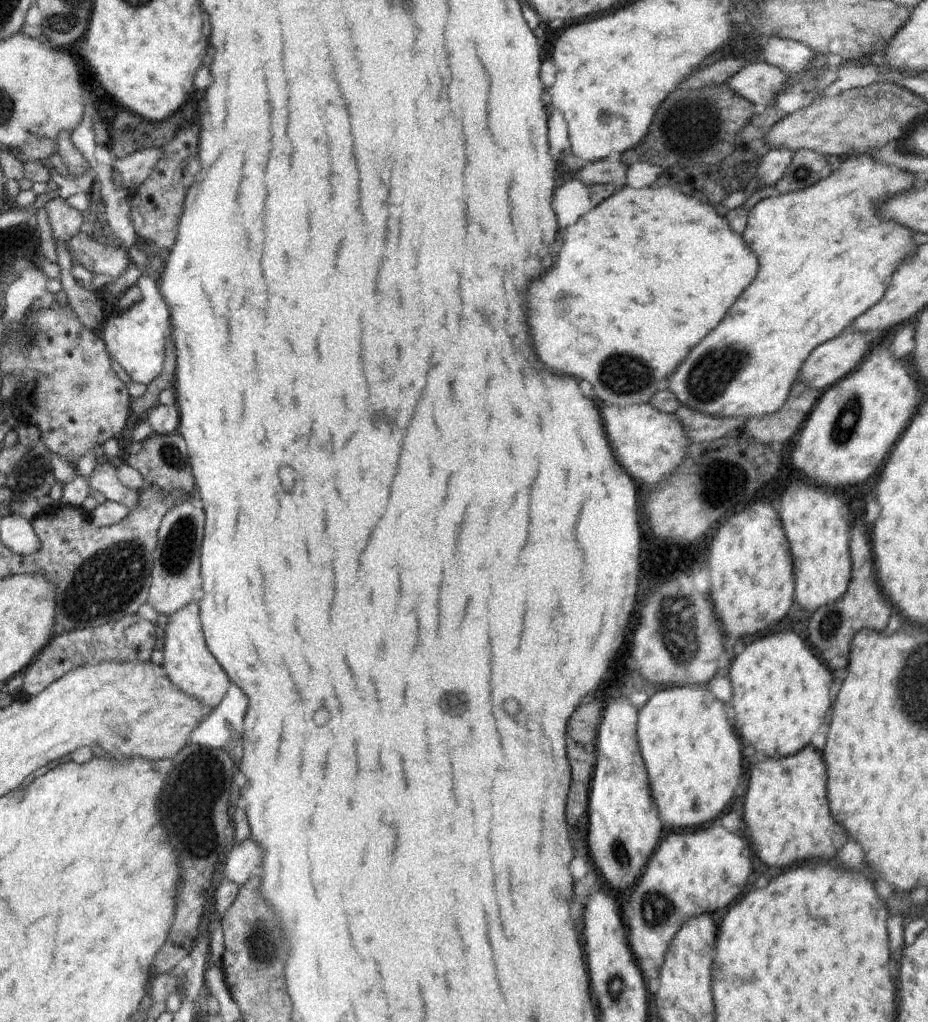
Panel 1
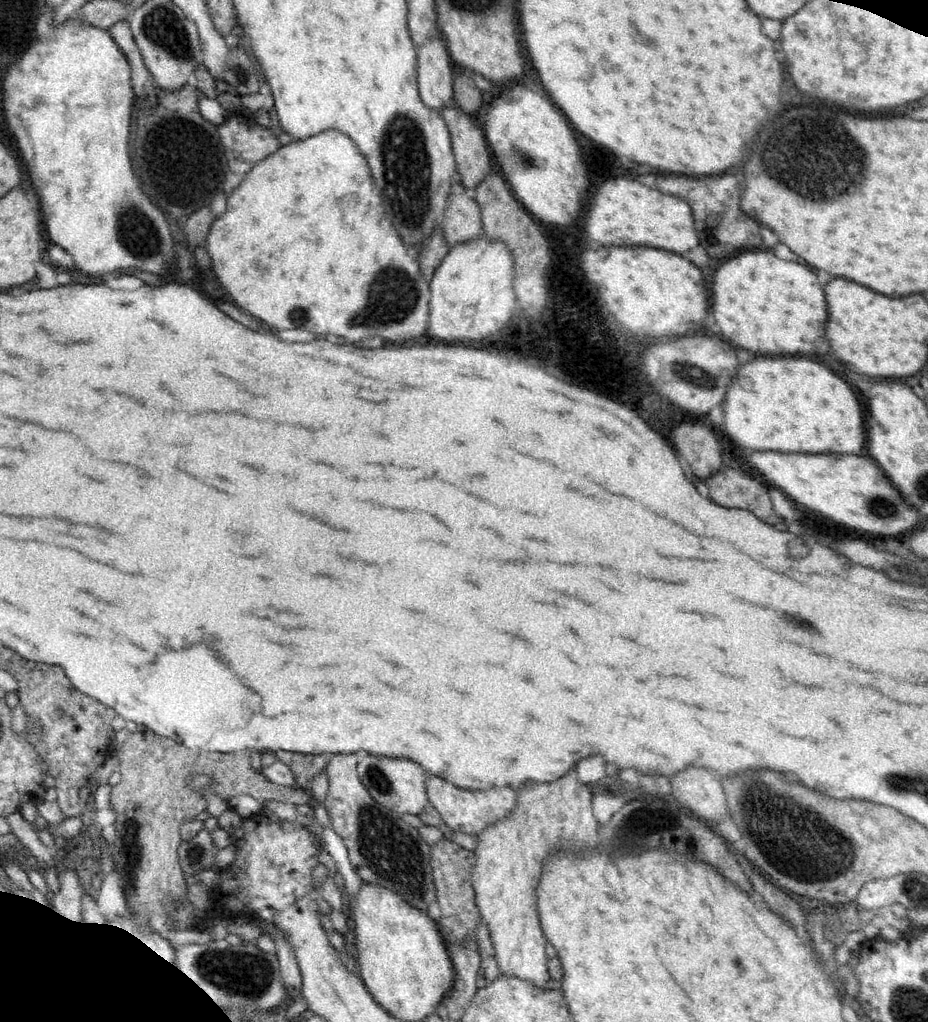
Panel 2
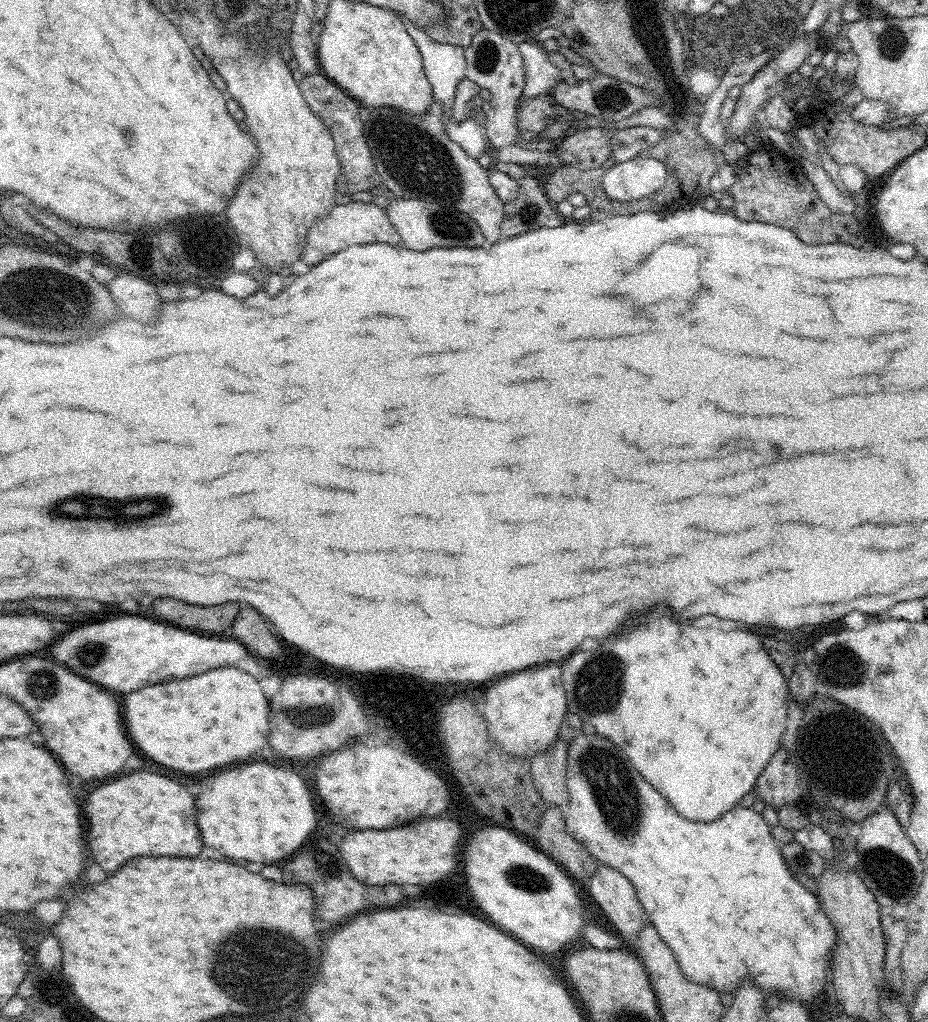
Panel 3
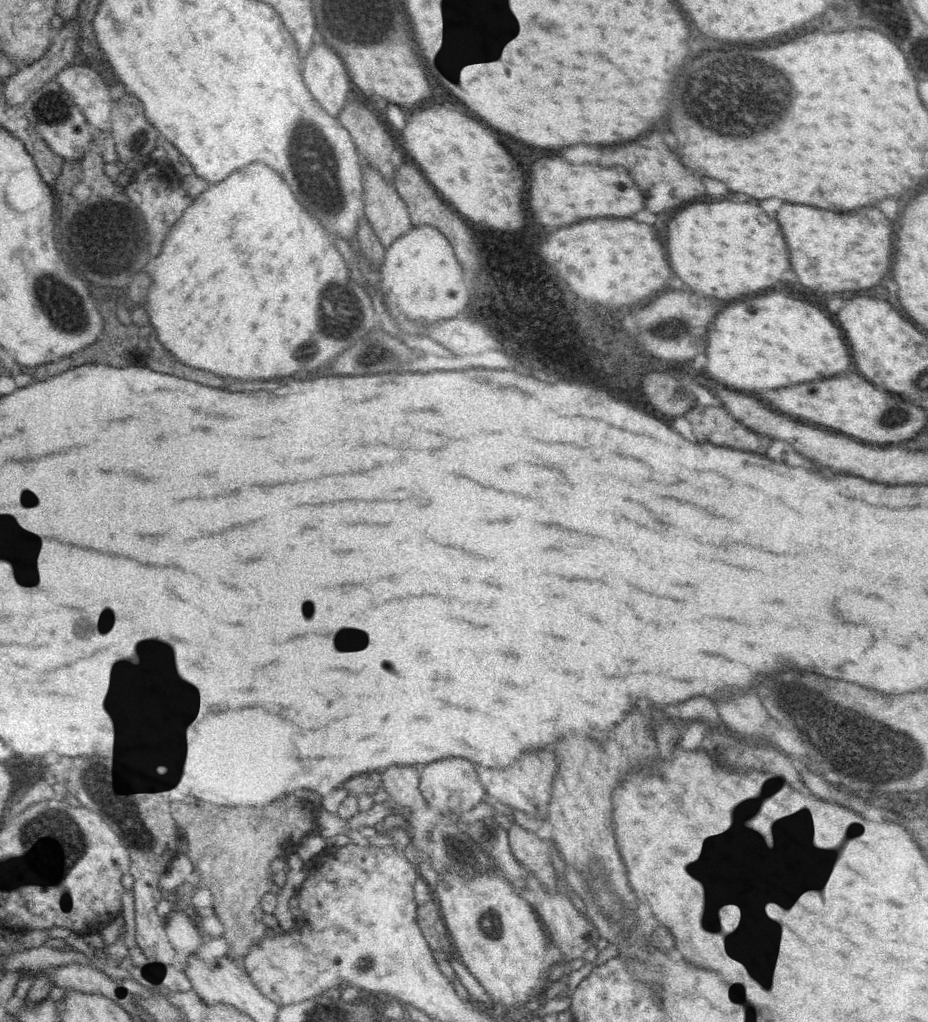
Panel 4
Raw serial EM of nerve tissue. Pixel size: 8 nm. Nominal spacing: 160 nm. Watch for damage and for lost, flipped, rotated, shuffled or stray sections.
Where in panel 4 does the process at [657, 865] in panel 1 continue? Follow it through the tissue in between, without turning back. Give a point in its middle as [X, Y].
[890, 349]

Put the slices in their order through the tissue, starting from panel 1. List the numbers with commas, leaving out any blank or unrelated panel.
1, 3, 2, 4

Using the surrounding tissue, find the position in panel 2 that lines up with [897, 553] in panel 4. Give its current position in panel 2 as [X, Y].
[875, 654]

